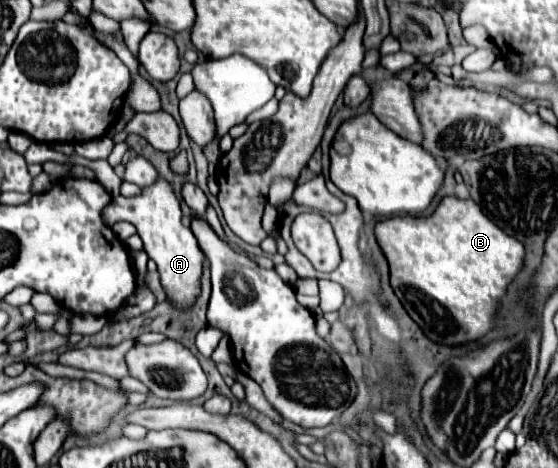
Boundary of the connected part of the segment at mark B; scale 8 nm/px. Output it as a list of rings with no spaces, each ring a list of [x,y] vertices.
[[[443,196],[427,216],[393,216],[375,224],[375,238],[387,264],[395,296],[427,338],[457,346],[491,328],[497,300],[521,270],[525,250],[499,230],[471,198]]]

